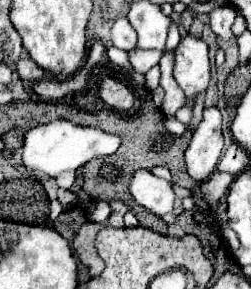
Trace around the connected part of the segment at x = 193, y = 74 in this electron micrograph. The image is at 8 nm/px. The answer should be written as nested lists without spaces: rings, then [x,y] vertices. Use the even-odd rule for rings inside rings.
[[[188,34],[180,40],[174,50],[174,78],[178,86],[186,92],[186,106],[176,112],[178,122],[190,122],[194,96],[208,88],[210,82],[210,60],[208,46],[204,40]]]

